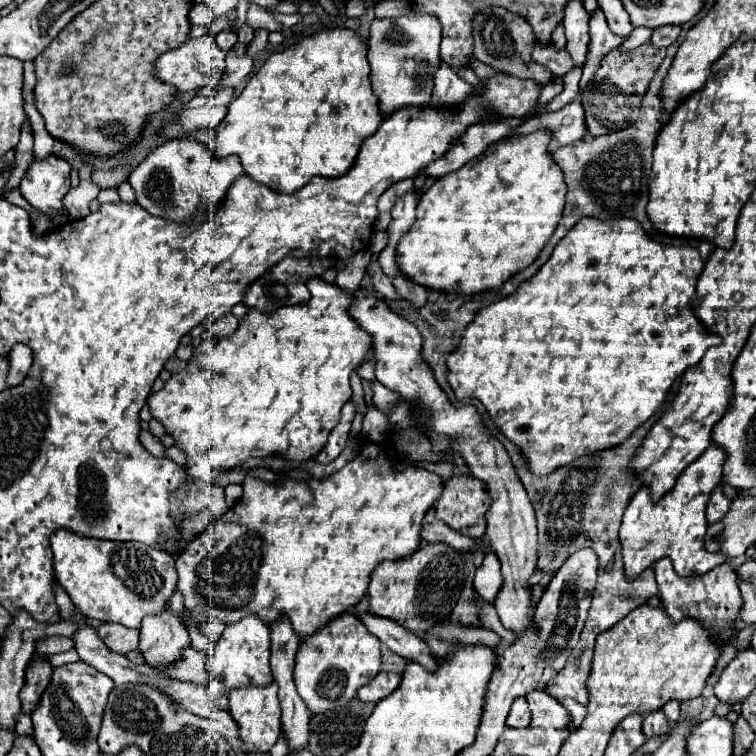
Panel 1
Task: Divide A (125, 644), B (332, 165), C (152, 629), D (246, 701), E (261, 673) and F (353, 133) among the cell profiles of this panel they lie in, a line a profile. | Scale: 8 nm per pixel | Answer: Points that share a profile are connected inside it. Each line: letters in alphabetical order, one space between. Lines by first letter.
A
B F
C
D
E

